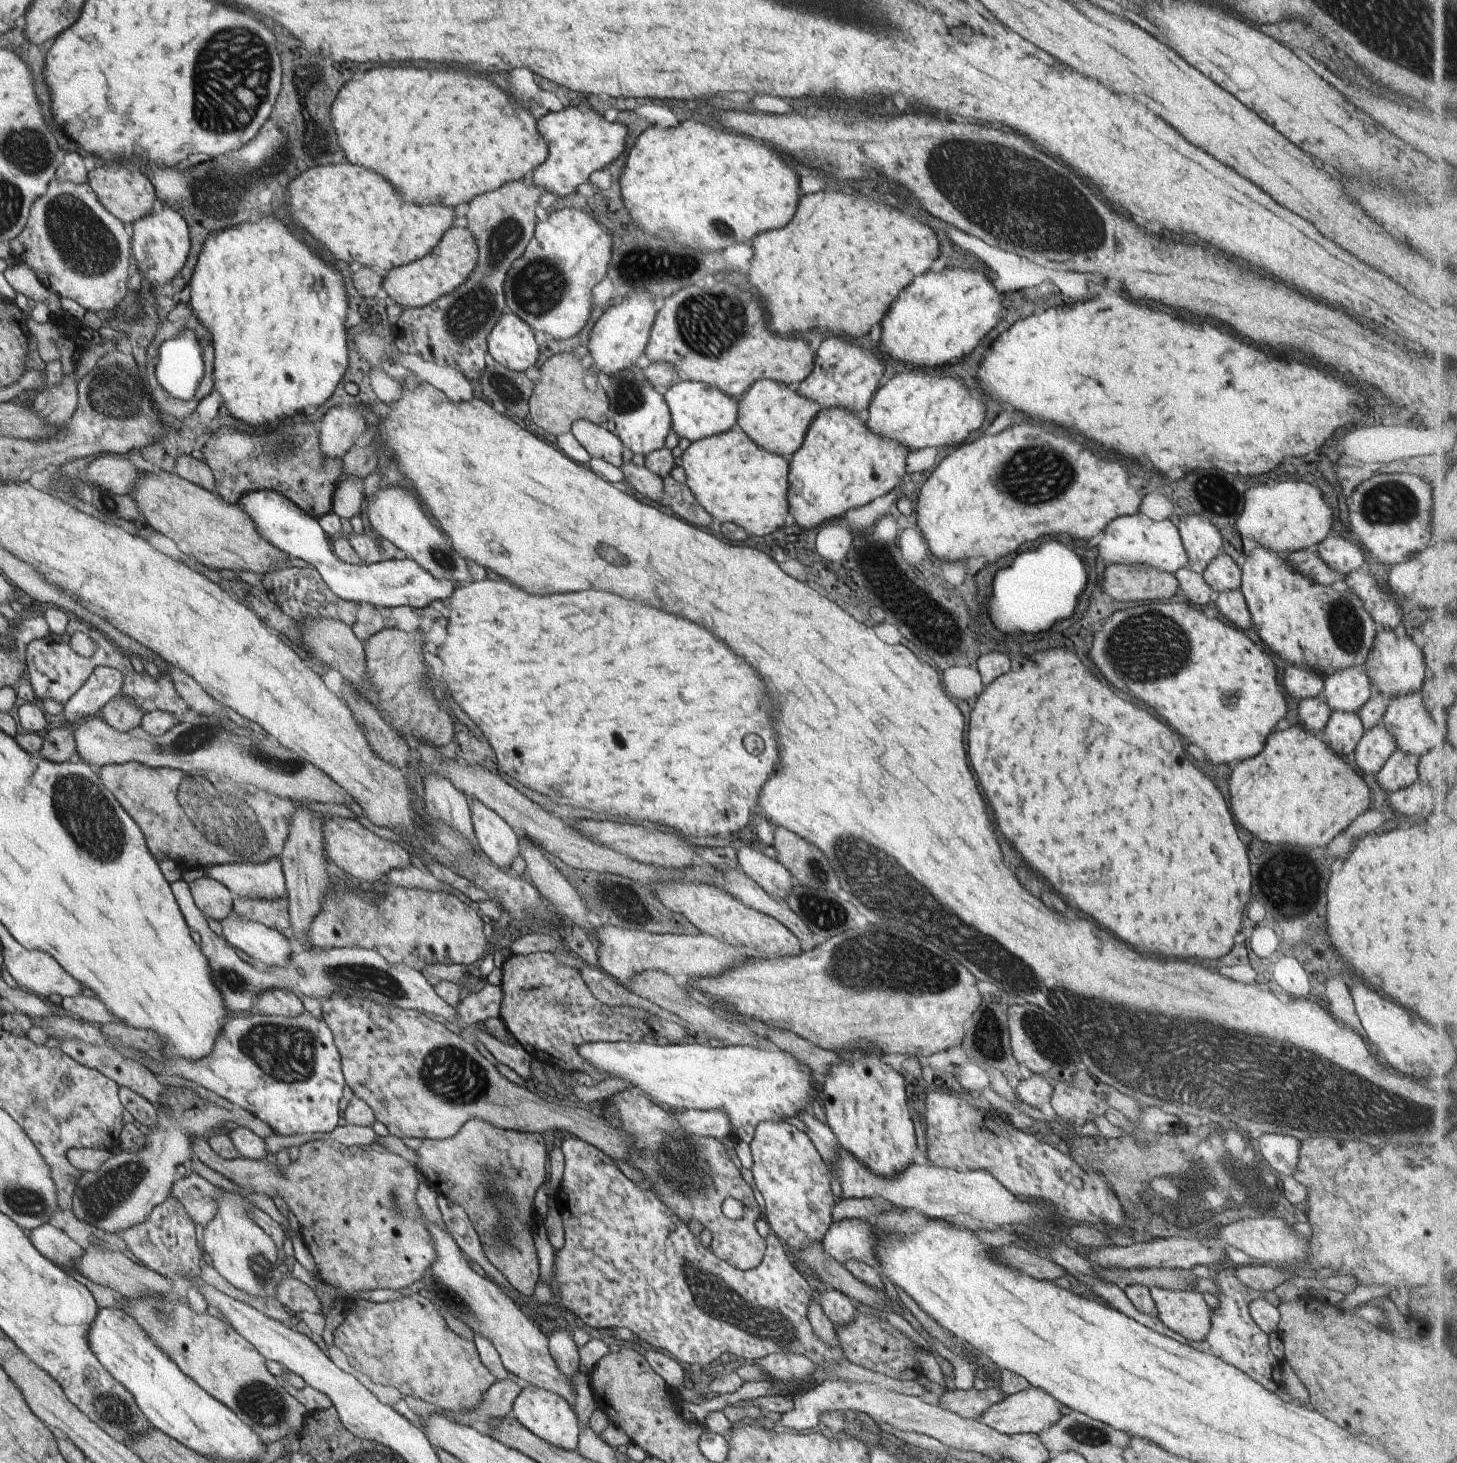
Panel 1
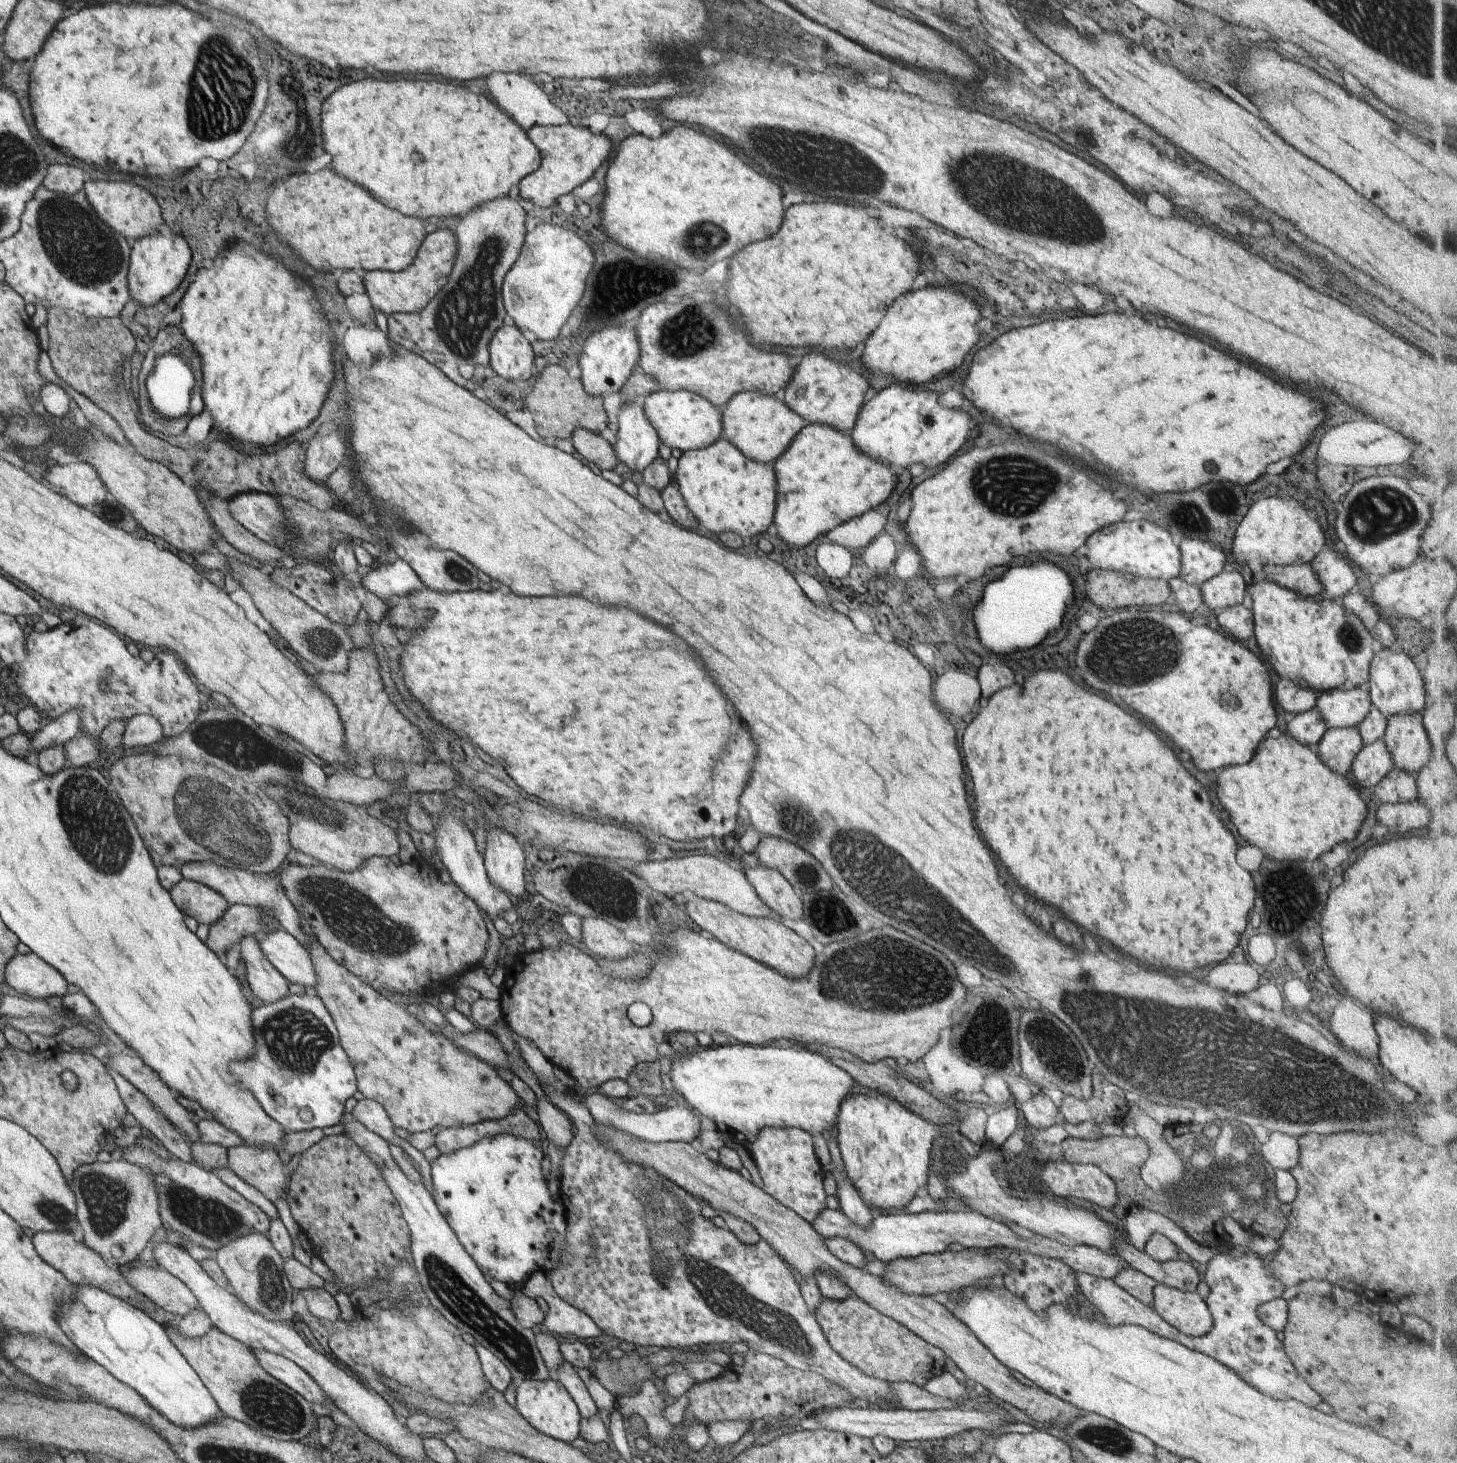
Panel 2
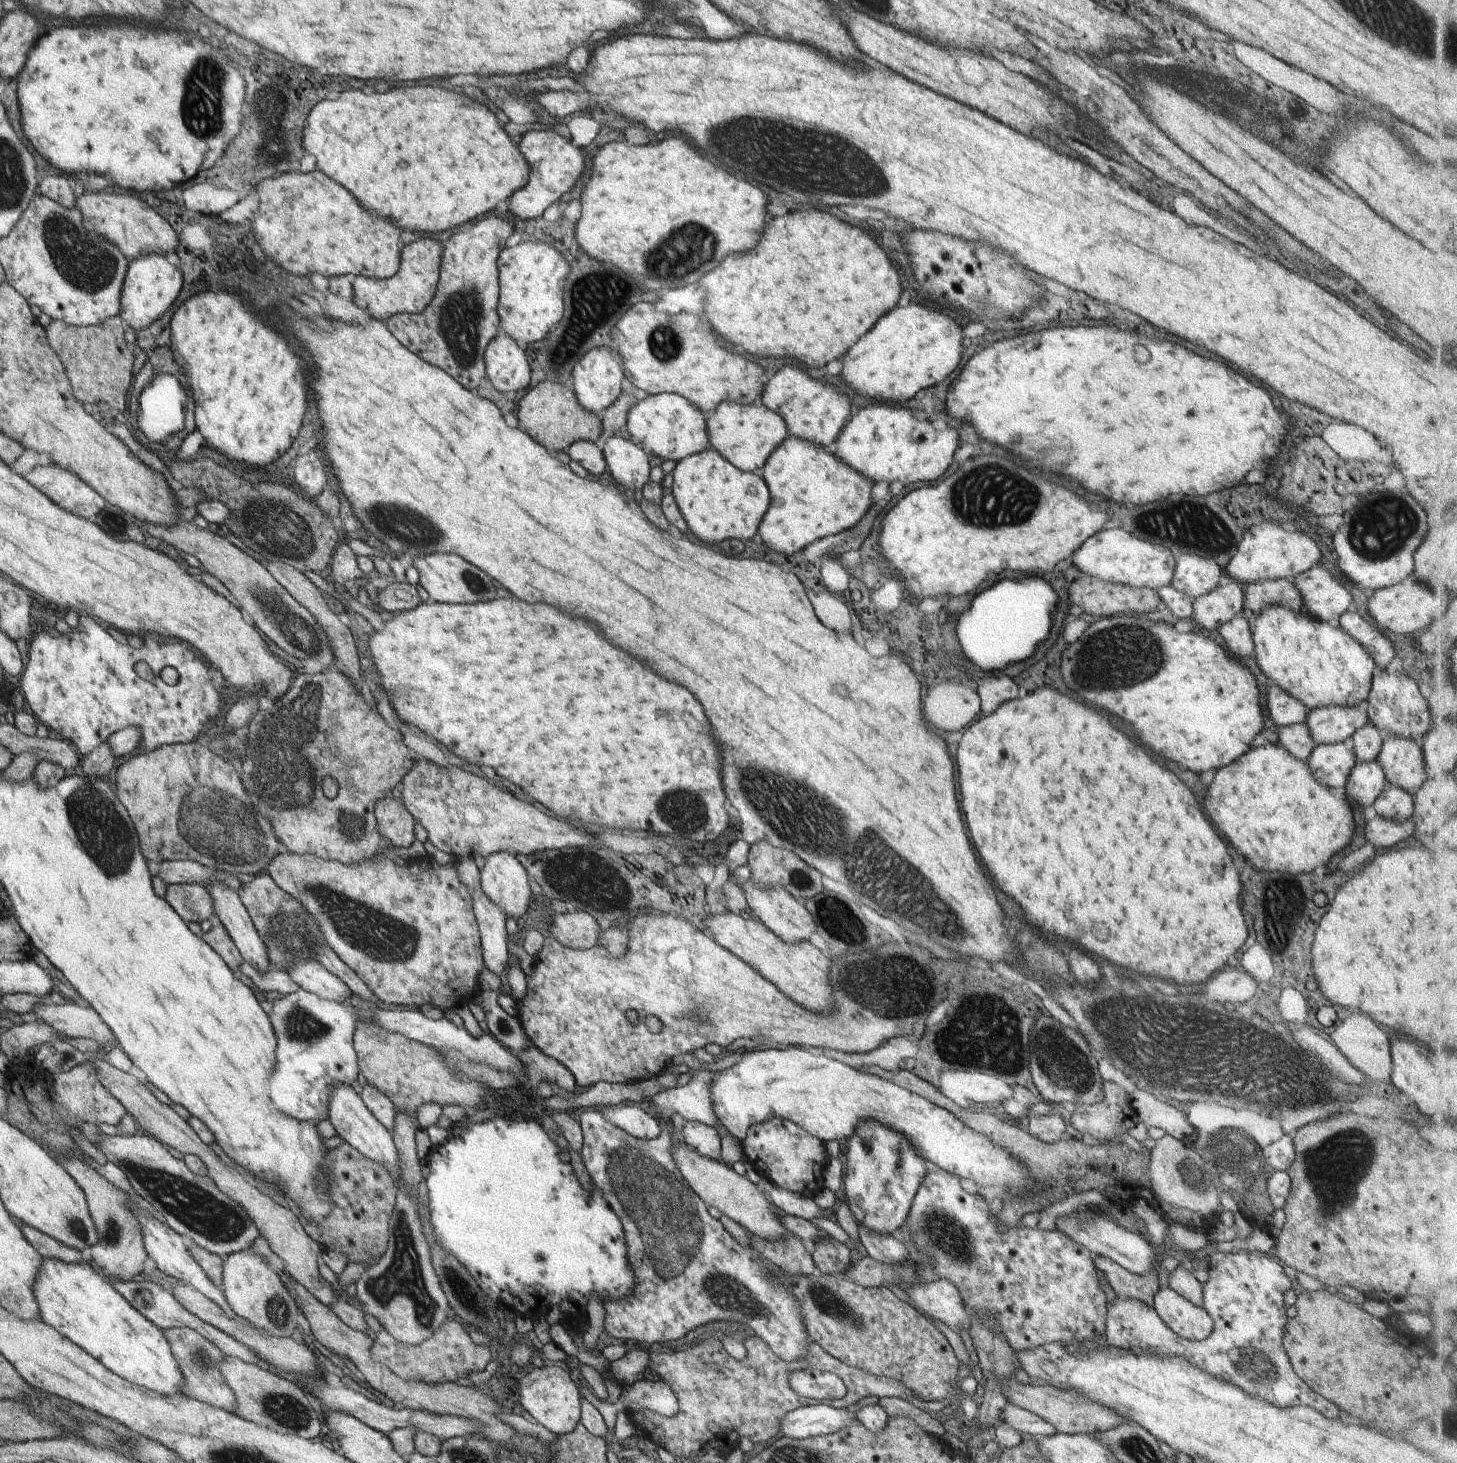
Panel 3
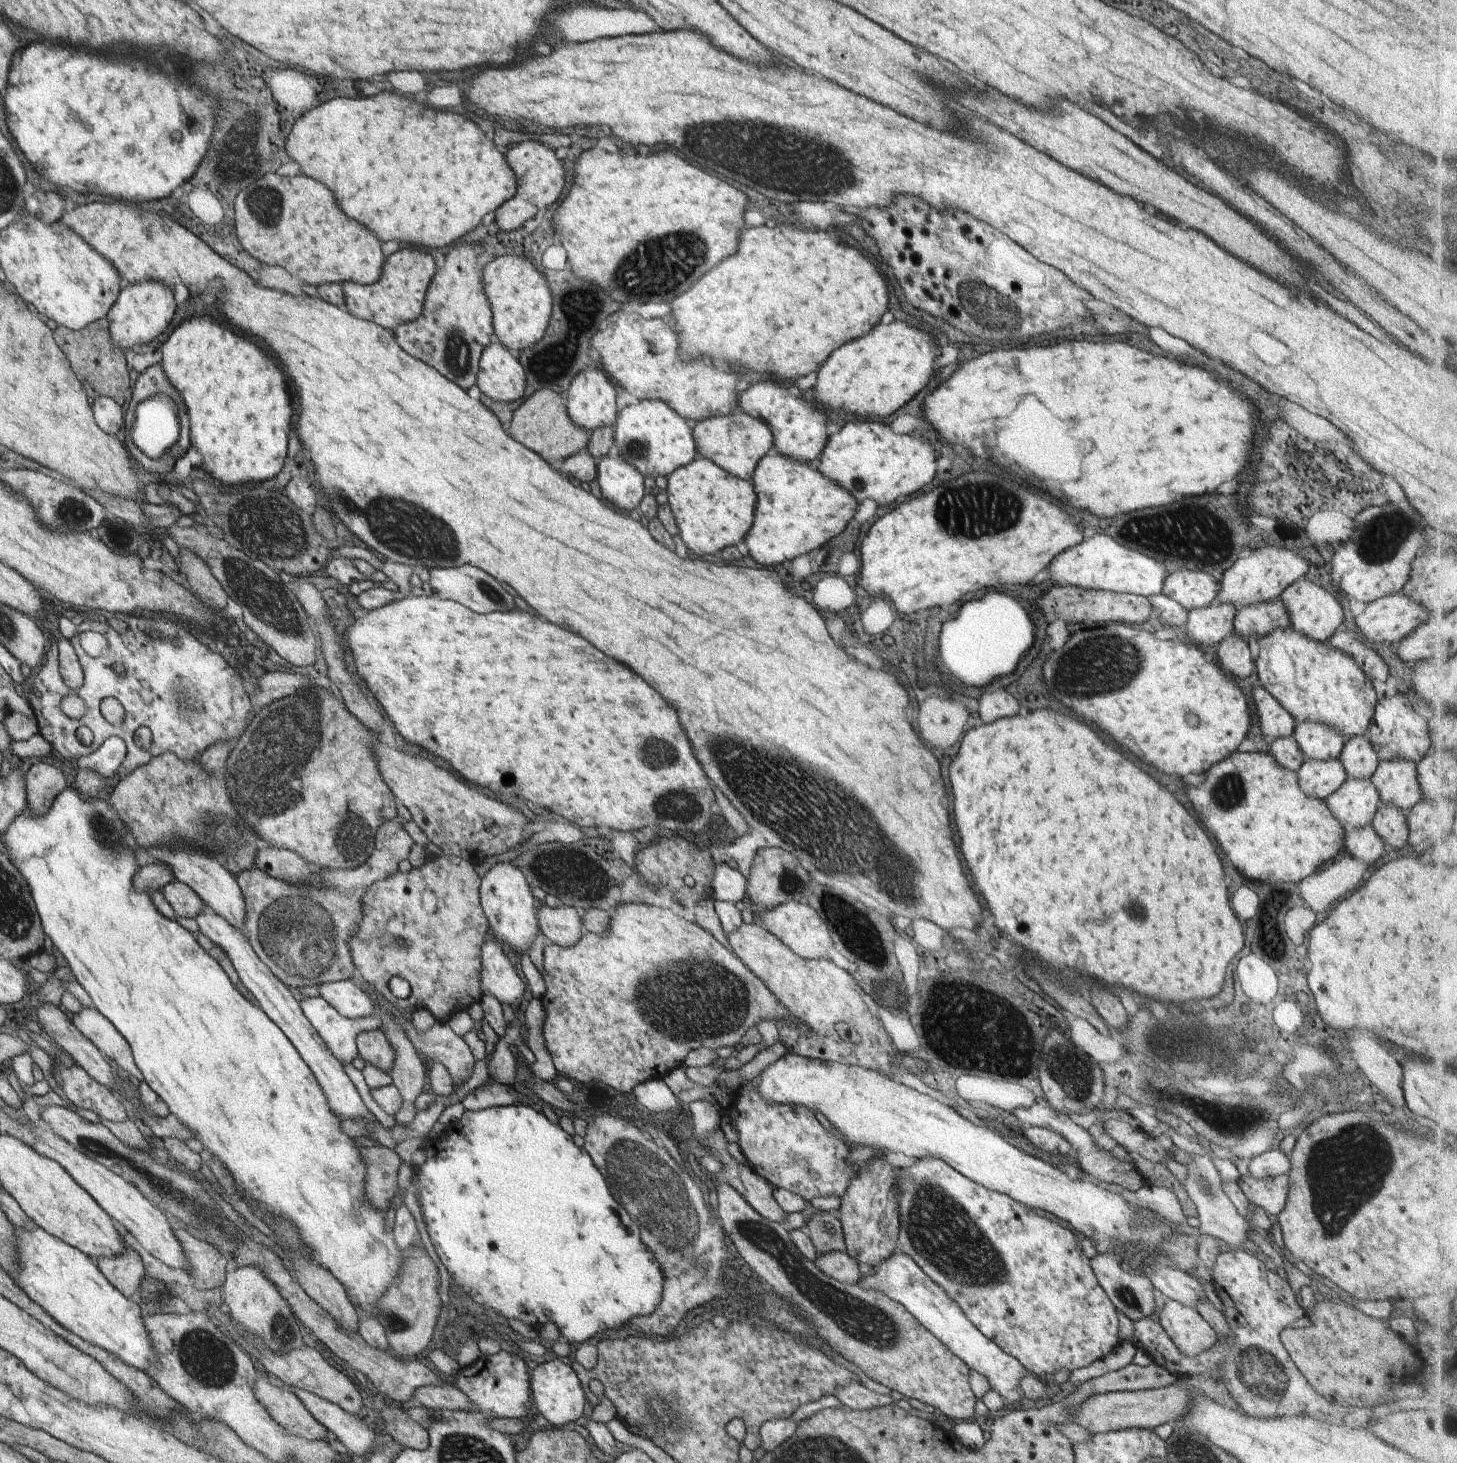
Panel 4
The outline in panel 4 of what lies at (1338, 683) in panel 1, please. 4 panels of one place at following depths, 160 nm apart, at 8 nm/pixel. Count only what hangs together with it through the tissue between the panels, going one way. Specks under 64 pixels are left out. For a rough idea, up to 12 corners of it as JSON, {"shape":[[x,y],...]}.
{"shape":[[1320,723],[1293,734],[1304,760],[1334,760],[1347,737]]}

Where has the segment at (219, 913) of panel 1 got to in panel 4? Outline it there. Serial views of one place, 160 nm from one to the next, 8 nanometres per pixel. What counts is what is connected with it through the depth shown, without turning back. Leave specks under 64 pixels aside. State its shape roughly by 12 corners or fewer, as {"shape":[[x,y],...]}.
{"shape":[[174,880],[161,890],[177,916],[196,918],[205,903]]}

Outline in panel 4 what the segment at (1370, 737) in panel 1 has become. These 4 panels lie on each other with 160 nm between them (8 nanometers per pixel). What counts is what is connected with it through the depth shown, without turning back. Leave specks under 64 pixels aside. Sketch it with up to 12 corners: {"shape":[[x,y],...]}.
{"shape":[[1347,778],[1324,802],[1344,830],[1371,824],[1381,796]]}

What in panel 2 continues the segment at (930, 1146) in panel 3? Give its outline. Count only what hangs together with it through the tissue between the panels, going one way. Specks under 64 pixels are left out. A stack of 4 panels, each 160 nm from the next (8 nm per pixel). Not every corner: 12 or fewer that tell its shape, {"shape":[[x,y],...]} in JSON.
{"shape":[[713,1044],[674,1093],[743,1146],[826,1135],[863,1091],[826,1051]]}

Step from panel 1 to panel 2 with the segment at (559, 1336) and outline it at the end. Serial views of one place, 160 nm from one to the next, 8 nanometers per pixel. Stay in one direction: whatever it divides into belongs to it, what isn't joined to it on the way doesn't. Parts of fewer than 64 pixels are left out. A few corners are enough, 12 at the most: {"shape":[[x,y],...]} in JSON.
{"shape":[[563,1360],[553,1377],[568,1390],[584,1418],[598,1414],[572,1364]]}

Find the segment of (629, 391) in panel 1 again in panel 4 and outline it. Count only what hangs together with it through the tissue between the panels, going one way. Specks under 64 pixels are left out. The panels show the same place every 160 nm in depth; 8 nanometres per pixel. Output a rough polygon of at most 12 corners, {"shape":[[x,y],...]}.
{"shape":[[620,455],[598,462],[596,491],[620,510],[634,510],[644,477]]}

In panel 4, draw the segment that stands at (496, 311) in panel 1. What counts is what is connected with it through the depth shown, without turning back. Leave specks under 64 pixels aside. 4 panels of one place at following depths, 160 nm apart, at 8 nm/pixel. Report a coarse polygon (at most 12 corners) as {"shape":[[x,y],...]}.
{"shape":[[488,242],[456,243],[423,314],[393,330],[465,391],[494,336]]}

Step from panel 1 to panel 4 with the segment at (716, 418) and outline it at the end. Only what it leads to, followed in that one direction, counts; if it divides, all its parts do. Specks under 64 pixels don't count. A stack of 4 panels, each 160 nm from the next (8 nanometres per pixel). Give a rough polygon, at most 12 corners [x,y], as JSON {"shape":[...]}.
{"shape":[[658,399],[618,413],[619,455],[668,478],[698,456],[692,423]]}

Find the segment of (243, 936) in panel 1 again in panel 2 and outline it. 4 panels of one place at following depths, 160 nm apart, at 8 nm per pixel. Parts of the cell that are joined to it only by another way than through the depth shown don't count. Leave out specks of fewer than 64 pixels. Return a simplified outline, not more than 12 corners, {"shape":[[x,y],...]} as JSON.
{"shape":[[279,927],[257,935],[268,962],[288,983],[316,986],[311,954]]}

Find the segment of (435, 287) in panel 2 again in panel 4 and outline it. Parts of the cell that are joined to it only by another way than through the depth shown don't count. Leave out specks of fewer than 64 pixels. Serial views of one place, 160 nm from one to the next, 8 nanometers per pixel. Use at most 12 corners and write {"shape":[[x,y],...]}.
{"shape":[[418,247],[386,258],[369,285],[342,284],[344,308],[393,332],[422,316],[436,264]]}

